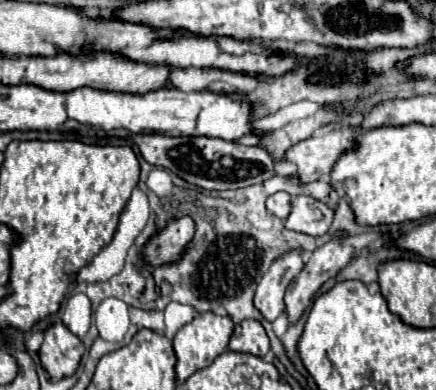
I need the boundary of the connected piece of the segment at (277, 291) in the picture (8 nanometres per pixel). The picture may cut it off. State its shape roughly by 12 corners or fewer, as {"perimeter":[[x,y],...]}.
{"perimeter":[[300,248],[272,262],[254,306],[274,322],[284,312],[284,292],[302,268]]}

